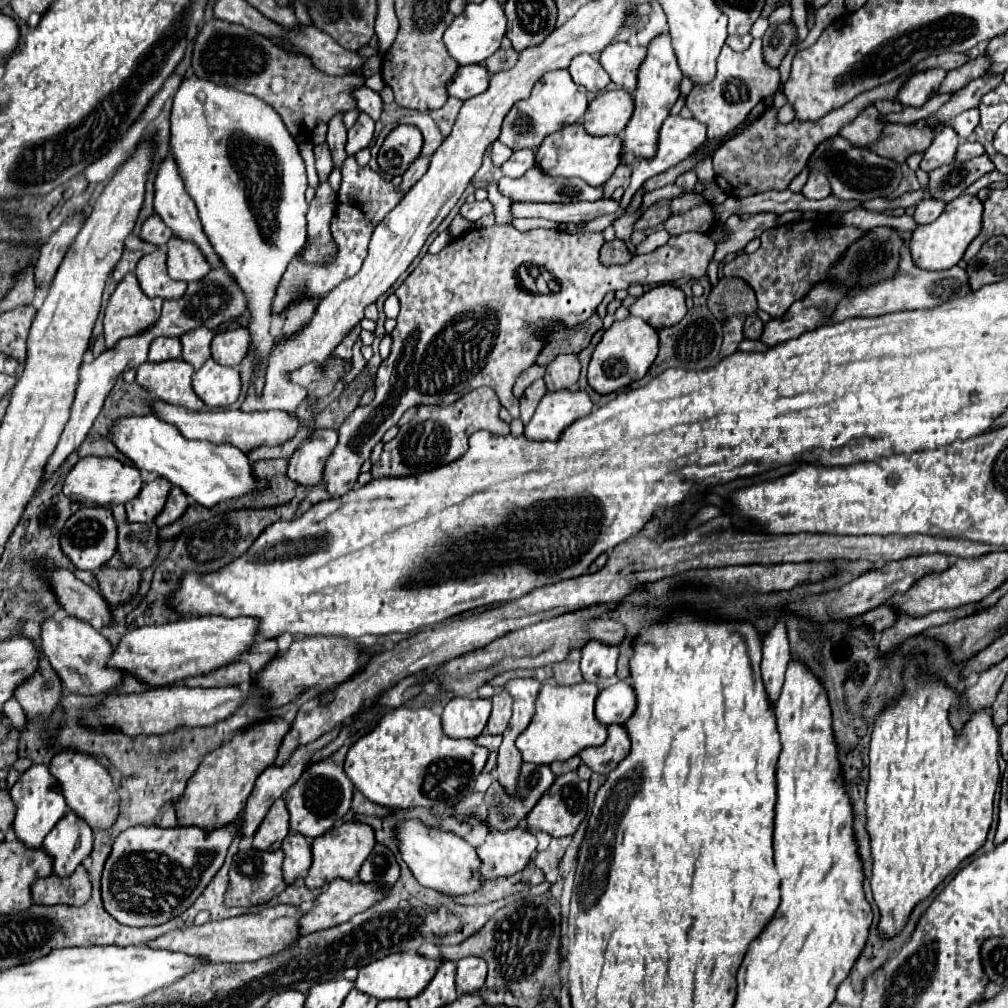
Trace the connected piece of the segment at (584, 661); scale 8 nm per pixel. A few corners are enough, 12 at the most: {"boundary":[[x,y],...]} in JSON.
{"boundary":[[592,639],[582,647],[584,681],[602,689],[614,677],[618,647]]}

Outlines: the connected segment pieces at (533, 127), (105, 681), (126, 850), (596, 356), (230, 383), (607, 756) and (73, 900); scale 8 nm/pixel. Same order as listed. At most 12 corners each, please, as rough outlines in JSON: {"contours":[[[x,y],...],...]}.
{"contours":[[[568,69],[546,73],[514,103],[498,141],[536,149],[578,123],[586,89]],[[76,617],[44,621],[42,651],[70,693],[110,695],[110,641]],[[240,823],[134,825],[102,873],[122,925],[182,915]],[[614,321],[596,345],[588,383],[612,393],[640,381],[658,355],[658,331]],[[206,361],[192,387],[208,407],[240,395],[240,373]],[[610,725],[606,743],[580,757],[594,773],[608,775],[628,755],[622,725]],[[84,867],[32,885],[40,905],[84,905],[92,883]]]}

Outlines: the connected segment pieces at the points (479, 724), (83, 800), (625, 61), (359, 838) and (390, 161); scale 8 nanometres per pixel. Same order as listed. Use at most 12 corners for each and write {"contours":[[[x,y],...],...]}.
{"contours":[[[454,697],[442,709],[450,737],[478,737],[490,699]],[[88,753],[52,759],[68,807],[92,827],[112,827],[118,789]],[[610,43],[600,63],[618,87],[636,89],[646,47]],[[350,821],[312,841],[304,879],[320,889],[356,879],[376,845],[374,829]],[[398,125],[378,153],[388,177],[402,175],[422,151],[422,133]]]}

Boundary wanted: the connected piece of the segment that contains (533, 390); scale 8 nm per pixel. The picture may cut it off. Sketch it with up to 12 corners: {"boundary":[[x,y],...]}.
{"boundary":[[542,379],[520,397],[520,419],[532,419],[540,399],[546,395]]}

